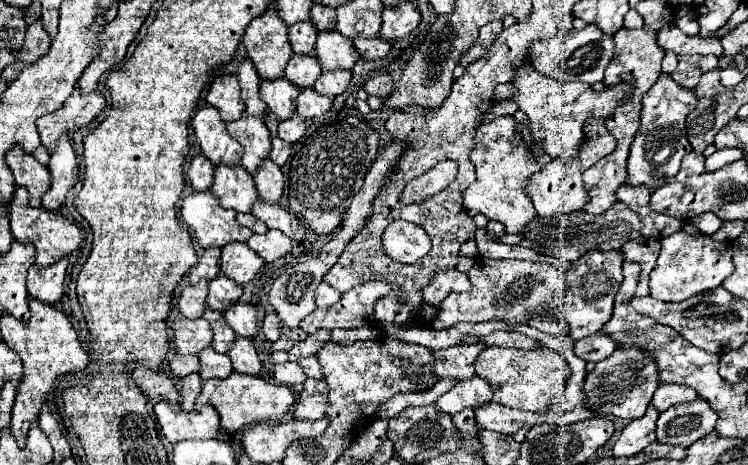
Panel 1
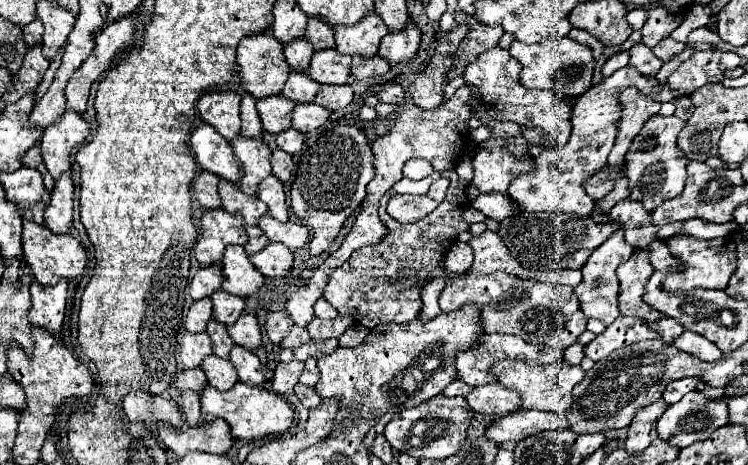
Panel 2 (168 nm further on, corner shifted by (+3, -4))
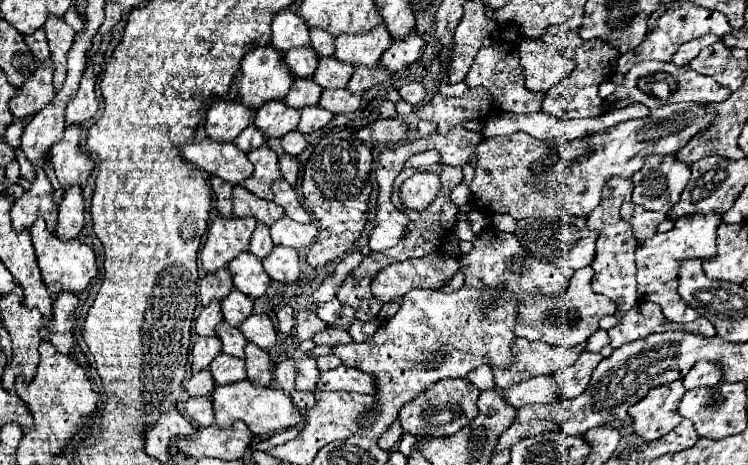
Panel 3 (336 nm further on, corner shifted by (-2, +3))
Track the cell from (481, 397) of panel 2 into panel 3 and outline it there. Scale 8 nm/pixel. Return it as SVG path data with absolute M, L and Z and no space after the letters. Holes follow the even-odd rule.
M535 376L531 380L505 388L503 392L505 392L505 400L515 410L519 410L521 406L527 406L527 404L537 404L537 402L549 404L559 398L555 376Z

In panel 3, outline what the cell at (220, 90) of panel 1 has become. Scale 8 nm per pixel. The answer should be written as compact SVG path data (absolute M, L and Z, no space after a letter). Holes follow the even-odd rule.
M217 100L207 110L207 136L213 140L229 140L233 142L241 130L249 126L249 118L253 118L253 110L243 106L241 102L225 102Z

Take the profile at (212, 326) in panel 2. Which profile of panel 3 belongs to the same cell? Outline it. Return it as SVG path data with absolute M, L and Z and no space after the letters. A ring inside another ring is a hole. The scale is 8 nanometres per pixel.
M221 320L217 324L217 336L223 342L223 352L225 354L235 356L235 358L245 358L245 344L247 344L247 340L239 332L239 328L233 328L225 320Z

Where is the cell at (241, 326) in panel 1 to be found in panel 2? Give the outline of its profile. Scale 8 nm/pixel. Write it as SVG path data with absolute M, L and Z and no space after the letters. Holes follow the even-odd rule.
M252 313L240 315L240 319L228 327L228 333L238 345L250 351L254 351L260 345L260 325Z

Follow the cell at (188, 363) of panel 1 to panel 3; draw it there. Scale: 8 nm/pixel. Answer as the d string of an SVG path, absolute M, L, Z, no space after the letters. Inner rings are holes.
M209 370L197 372L193 374L187 382L185 382L185 390L189 392L189 396L211 396L211 392L215 390L215 382Z

